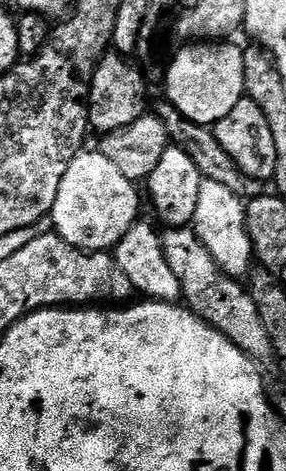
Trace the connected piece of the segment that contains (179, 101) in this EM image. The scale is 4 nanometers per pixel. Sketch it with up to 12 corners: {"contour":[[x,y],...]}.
{"contour":[[233,41],[186,44],[166,70],[169,105],[213,127],[246,93]]}

